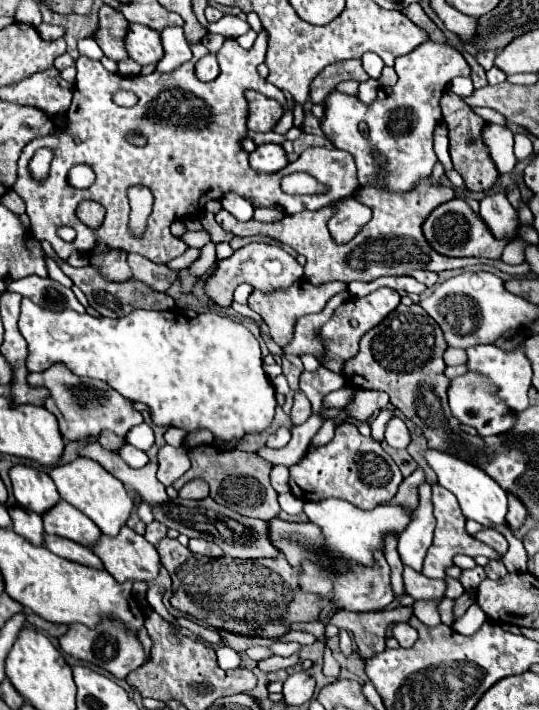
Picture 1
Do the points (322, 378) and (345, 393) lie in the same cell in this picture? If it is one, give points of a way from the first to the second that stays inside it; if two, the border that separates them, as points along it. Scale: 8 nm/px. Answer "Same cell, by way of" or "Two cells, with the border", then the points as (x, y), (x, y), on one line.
Two cells, with the border (325, 409), (325, 404), (323, 403), (324, 398), (326, 398), (328, 394), (338, 391), (339, 389), (342, 389), (347, 383)

